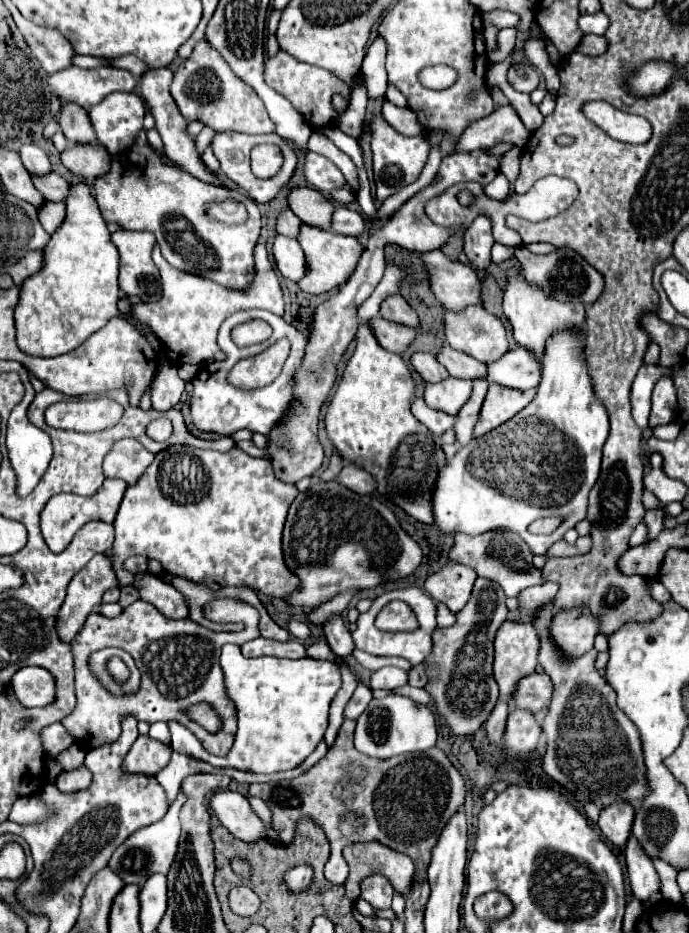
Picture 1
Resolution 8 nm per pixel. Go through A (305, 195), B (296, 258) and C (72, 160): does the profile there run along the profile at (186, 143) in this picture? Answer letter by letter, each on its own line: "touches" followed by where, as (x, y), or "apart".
A: apart
B: apart
C: apart

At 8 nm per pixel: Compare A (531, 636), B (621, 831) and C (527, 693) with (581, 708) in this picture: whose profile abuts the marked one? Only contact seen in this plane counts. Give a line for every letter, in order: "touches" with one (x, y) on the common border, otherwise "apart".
A: touches (539, 641)
B: touches (621, 800)
C: touches (552, 693)

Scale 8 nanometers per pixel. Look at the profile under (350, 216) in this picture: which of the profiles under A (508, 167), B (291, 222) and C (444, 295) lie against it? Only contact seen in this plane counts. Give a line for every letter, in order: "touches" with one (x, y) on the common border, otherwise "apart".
A: apart
B: apart
C: apart

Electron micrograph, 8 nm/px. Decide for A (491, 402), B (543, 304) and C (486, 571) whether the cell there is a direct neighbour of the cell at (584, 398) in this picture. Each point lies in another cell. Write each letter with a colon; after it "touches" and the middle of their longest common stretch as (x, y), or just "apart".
A: touches (511, 418)
B: touches (553, 334)
C: touches (503, 529)

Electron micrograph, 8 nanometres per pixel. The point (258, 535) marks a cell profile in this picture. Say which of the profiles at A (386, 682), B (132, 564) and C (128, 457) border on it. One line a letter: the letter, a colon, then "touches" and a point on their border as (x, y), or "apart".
A: apart
B: touches (132, 556)
C: touches (144, 472)

